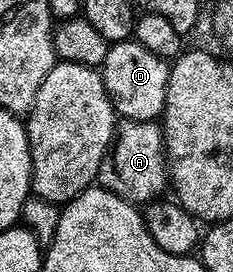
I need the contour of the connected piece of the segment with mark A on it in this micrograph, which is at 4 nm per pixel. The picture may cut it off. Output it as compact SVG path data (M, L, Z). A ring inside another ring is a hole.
M125 120L117 128L113 144L106 158L102 160L97 182L106 190L114 191L120 198L135 205L149 205L161 200L162 190L165 187L167 190L170 183L166 162L166 138L162 136L161 126L154 121Z

